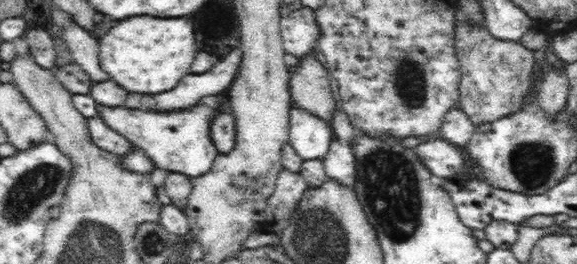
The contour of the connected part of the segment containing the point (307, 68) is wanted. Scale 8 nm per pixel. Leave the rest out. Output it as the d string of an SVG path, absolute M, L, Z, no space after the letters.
M315 55L303 56L290 78L289 91L293 106L330 123L338 104L333 99L328 72Z

